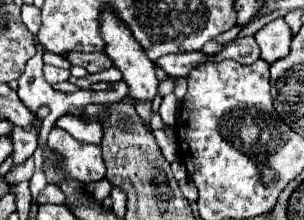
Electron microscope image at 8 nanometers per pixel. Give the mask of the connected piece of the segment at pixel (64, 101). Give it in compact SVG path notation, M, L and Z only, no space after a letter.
M36 39L36 55L26 63L24 75L18 81L18 97L22 99L22 103L30 109L36 111L36 107L40 105L48 105L50 109L60 109L66 111L70 105L76 107L86 107L90 103L114 103L126 97L126 83L118 81L112 83L110 89L104 91L74 91L74 93L62 93L52 89L44 75L42 75L42 45Z

